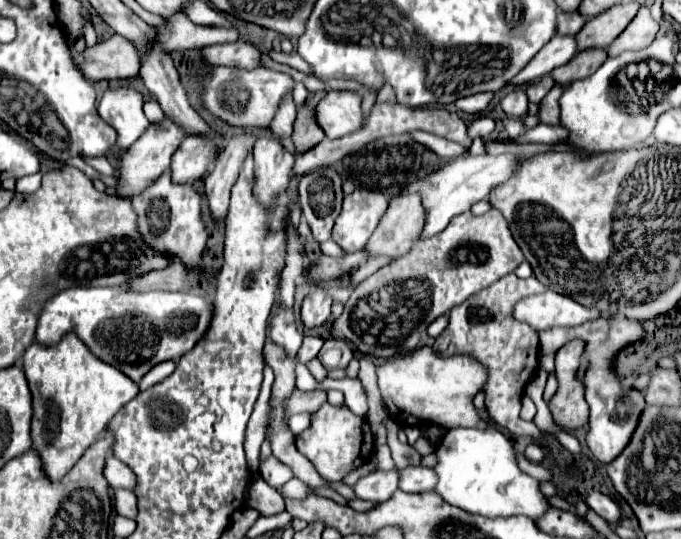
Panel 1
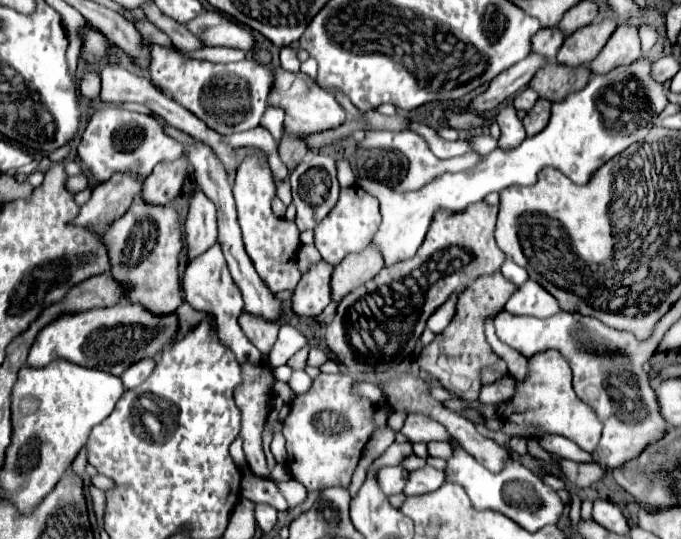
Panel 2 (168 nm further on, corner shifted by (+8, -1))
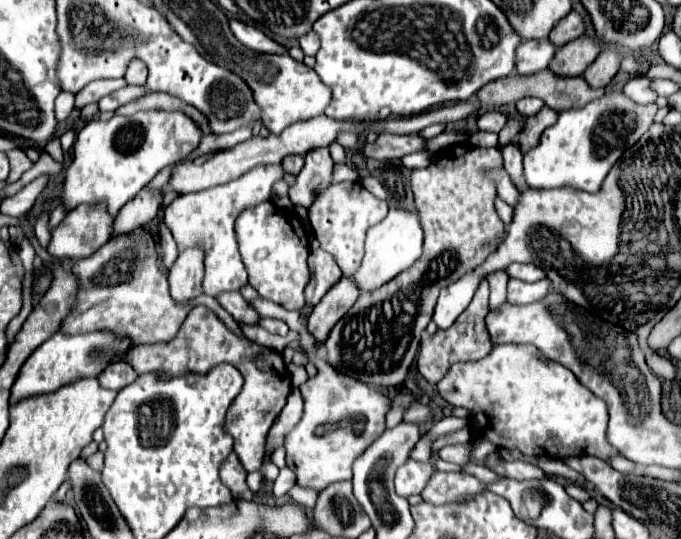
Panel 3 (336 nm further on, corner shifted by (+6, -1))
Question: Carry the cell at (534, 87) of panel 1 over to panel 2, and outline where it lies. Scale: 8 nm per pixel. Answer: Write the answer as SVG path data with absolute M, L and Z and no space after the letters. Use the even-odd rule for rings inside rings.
M526 87L524 91L520 91L520 93L514 97L514 107L516 107L516 109L530 111L532 105L536 103L536 99L538 99L538 93L536 93L532 87Z

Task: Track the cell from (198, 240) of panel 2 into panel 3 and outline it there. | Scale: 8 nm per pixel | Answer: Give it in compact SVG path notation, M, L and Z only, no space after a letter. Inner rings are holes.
M186 249L176 259L170 269L170 295L176 303L186 303L202 295L202 275L204 275L204 253L200 249Z

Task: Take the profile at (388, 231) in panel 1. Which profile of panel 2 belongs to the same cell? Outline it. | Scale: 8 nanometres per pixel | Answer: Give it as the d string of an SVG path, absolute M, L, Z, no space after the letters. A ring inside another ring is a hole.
M368 243L368 247L356 255L354 253L346 255L346 259L334 267L332 297L340 301L352 289L364 285L374 275L378 275L382 267L384 267L384 261L382 261L380 249L374 243Z

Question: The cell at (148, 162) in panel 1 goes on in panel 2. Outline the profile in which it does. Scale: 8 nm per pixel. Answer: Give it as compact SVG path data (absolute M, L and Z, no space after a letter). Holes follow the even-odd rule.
M112 175L112 179L92 191L90 201L82 205L74 223L94 227L102 233L112 221L128 211L132 201L140 195L142 183L144 181L134 175Z

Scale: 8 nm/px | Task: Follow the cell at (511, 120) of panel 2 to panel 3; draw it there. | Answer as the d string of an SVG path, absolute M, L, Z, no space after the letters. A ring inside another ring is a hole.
M510 143L510 145L502 147L500 151L502 151L502 157L504 157L504 169L510 175L510 179L516 183L518 191L522 193L522 191L530 189L528 183L522 179L522 153L520 153L520 149Z

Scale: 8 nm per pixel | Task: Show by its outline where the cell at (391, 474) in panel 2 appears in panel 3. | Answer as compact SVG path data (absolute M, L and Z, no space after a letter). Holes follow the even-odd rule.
M408 459L396 473L396 493L400 497L420 495L430 481L430 475L434 473L432 463L418 463L414 459Z

